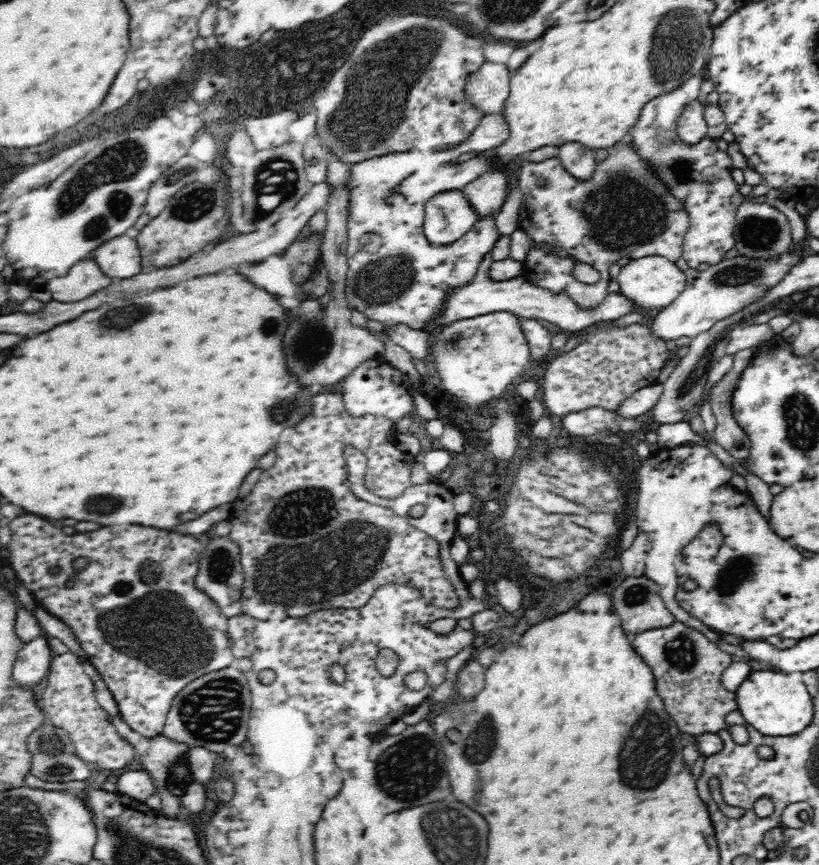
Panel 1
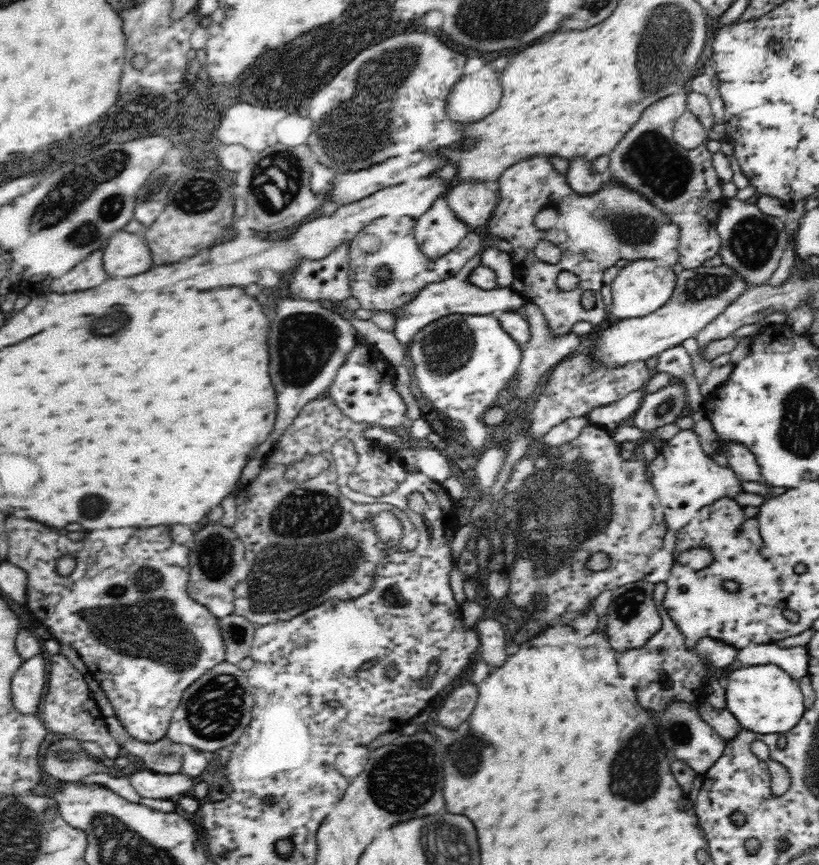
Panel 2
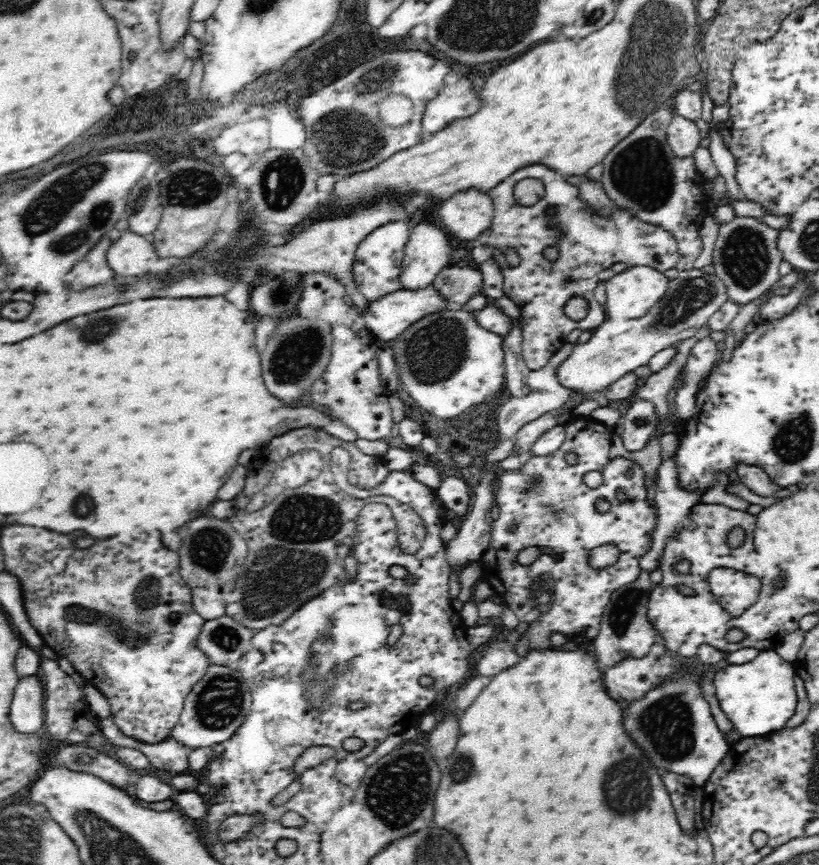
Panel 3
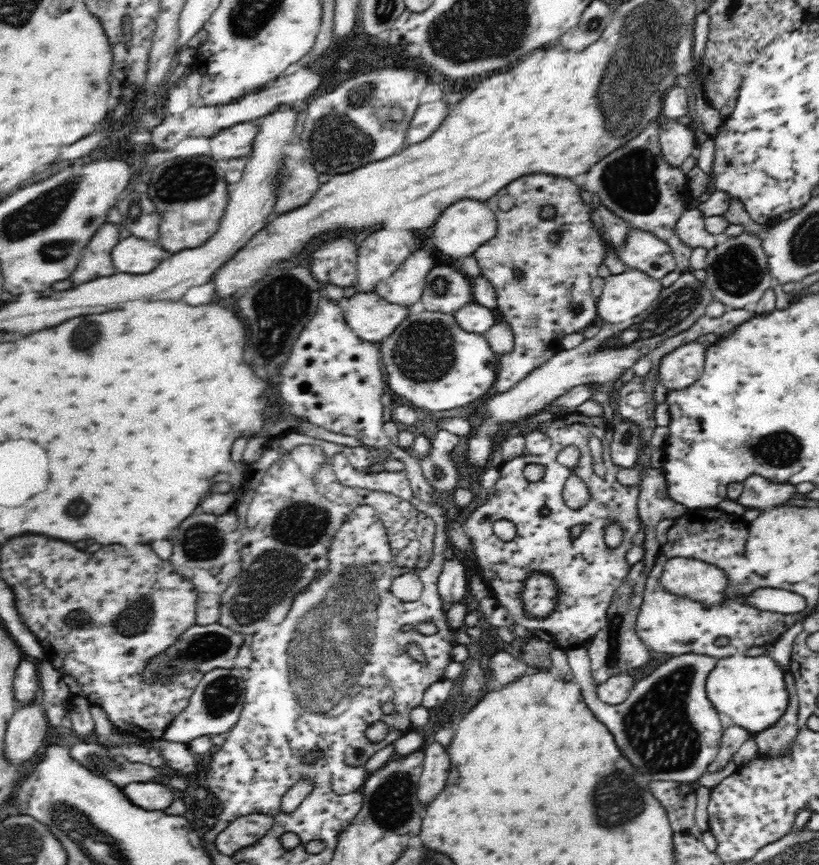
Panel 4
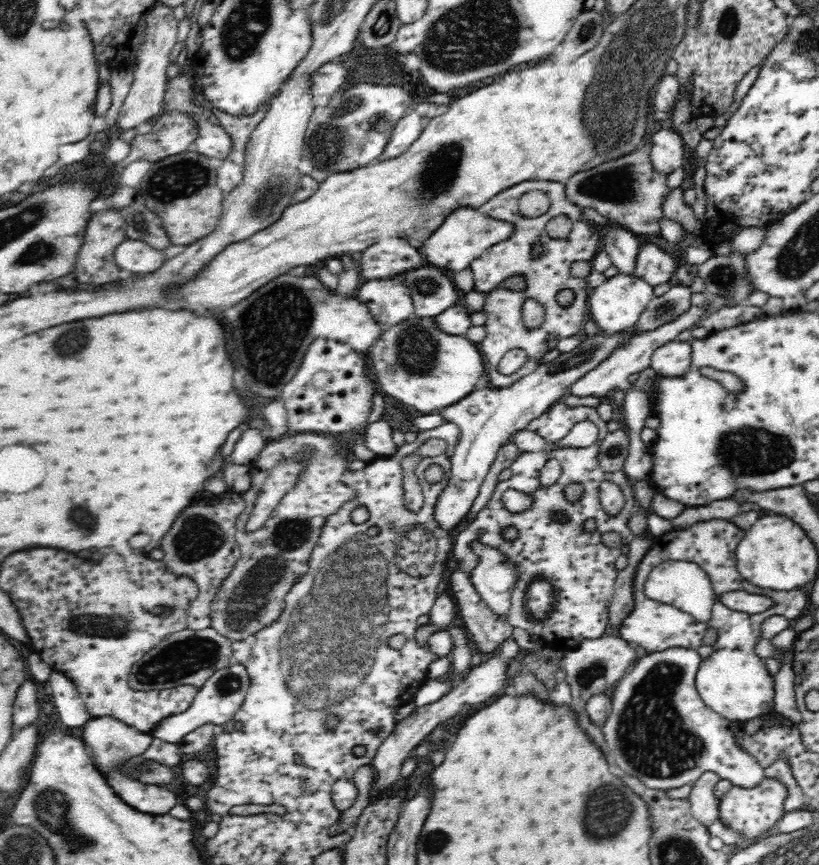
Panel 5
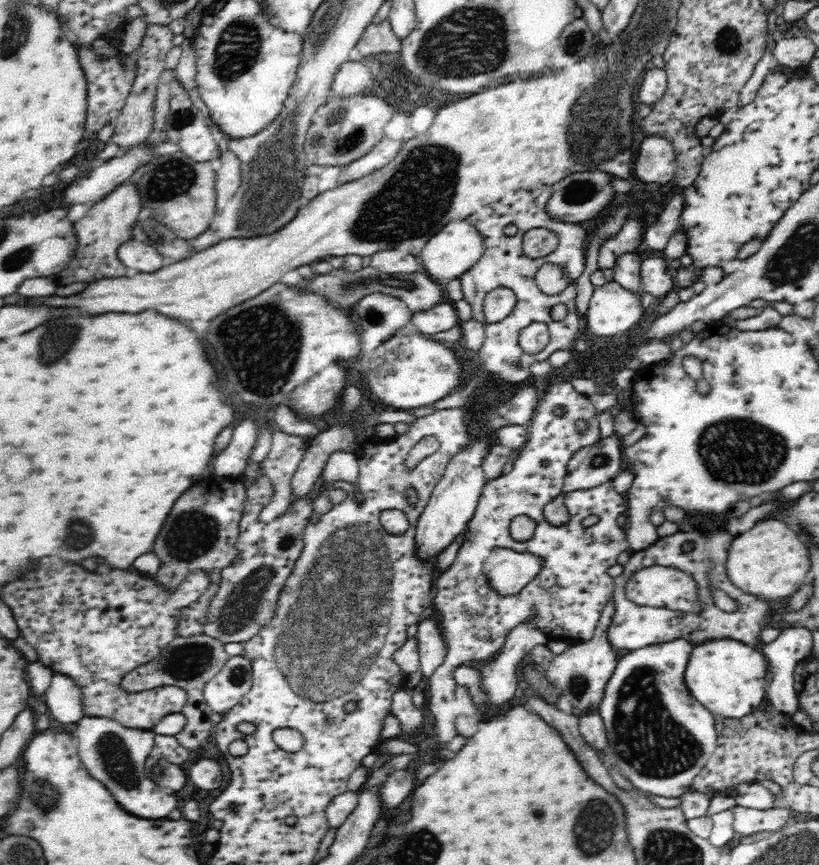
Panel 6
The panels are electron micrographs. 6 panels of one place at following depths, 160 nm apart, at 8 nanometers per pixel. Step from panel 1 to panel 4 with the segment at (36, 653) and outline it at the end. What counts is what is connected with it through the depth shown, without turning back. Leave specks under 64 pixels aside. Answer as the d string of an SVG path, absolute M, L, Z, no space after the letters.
M32 703L27 707L17 707L16 712L14 712L14 716L12 716L12 720L8 722L8 732L6 732L6 740L4 740L4 754L6 754L6 758L8 758L8 762L10 764L20 764L19 769L22 767L22 764L27 760L30 760L32 756L38 752L38 749L44 742L44 738L46 739L46 732L48 732L48 724L49 720L45 715L45 710L41 704Z

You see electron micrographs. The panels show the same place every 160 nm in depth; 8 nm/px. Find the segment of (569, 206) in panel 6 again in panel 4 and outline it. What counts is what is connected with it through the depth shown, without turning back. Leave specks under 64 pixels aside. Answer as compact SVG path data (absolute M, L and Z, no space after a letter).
M659 123L648 124L624 148L605 156L594 168L584 172L577 182L580 190L599 196L601 206L624 219L630 227L651 232L668 244L677 263L676 270L682 274L690 270L691 248L678 239L674 224L689 202L688 181L679 167L672 167L662 157L658 141L660 128Z

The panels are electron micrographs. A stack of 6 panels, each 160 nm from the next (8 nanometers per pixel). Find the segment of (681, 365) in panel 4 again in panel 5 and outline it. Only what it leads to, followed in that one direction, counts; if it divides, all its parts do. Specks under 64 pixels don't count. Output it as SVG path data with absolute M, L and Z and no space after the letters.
M669 341L652 352L650 367L668 378L682 376L690 368L690 354L690 344L685 341Z

